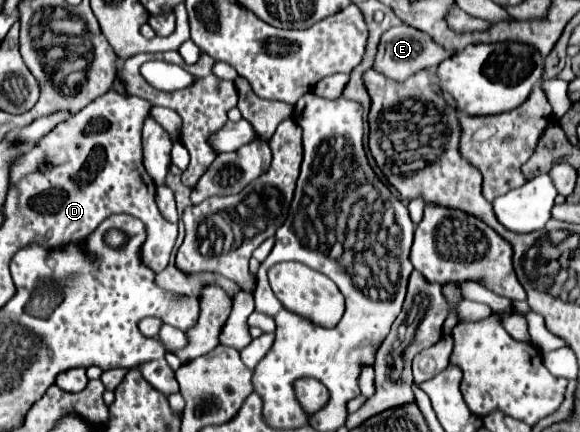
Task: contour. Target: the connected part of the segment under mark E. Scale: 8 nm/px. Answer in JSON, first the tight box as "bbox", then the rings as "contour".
{"bbox":[375,25,453,81],"contour":[[[399,25],[399,27],[391,27],[389,31],[383,33],[379,49],[377,49],[377,57],[375,57],[375,69],[381,71],[383,75],[391,77],[393,81],[405,81],[407,77],[411,77],[413,73],[417,73],[425,67],[437,67],[449,55],[453,55],[453,51],[433,43],[433,39],[427,33],[421,33],[409,25]]]}

